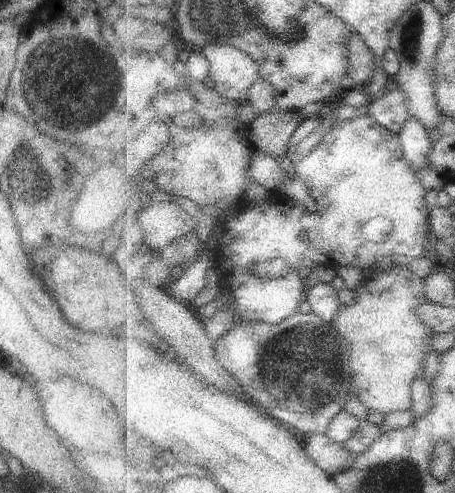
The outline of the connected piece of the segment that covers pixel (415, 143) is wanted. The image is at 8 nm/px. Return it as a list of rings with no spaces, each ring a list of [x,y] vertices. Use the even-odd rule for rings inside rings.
[[[409,117],[407,125],[400,135],[405,158],[408,162],[411,162],[414,169],[433,166],[432,162],[430,162],[430,154],[434,150],[434,146],[432,146],[432,133],[422,126],[420,120]]]

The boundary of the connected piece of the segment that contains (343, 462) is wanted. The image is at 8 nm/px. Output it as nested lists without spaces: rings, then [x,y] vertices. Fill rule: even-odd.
[[[322,434],[301,435],[304,448],[324,470],[332,476],[354,466],[357,455],[345,445],[334,442],[330,436]]]

